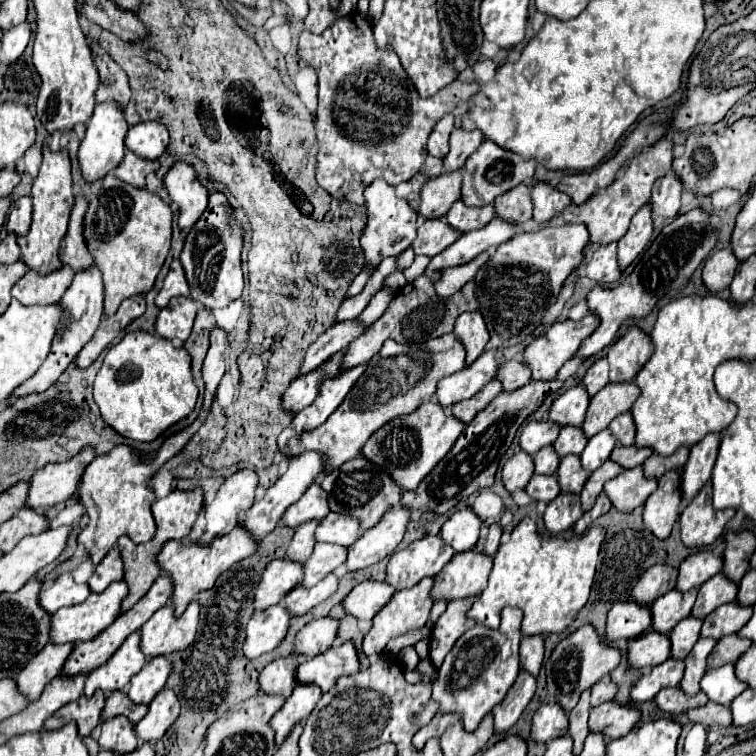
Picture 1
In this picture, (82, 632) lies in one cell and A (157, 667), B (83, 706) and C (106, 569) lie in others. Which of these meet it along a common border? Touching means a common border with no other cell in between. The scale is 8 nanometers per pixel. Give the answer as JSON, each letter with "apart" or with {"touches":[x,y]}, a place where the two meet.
{"A":"apart","B":"apart","C":{"touches":[106,587]}}

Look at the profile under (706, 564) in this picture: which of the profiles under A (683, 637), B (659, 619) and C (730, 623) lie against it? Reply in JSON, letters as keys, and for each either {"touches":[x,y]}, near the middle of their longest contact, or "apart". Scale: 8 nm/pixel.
{"A":"apart","B":{"touches":[685,591]},"C":"apart"}

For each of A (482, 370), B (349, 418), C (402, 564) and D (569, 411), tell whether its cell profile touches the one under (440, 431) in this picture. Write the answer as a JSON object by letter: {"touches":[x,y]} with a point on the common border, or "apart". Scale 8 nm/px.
{"A":{"touches":[440,404]},"B":{"touches":[391,420]},"C":"apart","D":"apart"}

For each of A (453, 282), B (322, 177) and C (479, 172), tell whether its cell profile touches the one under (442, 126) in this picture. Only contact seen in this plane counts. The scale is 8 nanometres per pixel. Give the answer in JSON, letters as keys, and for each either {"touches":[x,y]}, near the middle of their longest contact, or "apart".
{"A":"apart","B":{"touches":[432,129]},"C":"apart"}

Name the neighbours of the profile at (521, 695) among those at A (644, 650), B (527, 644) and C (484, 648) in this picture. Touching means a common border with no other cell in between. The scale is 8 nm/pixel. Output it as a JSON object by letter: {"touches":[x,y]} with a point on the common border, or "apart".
{"A":"apart","B":{"touches":[528,672]},"C":{"touches":[507,690]}}

